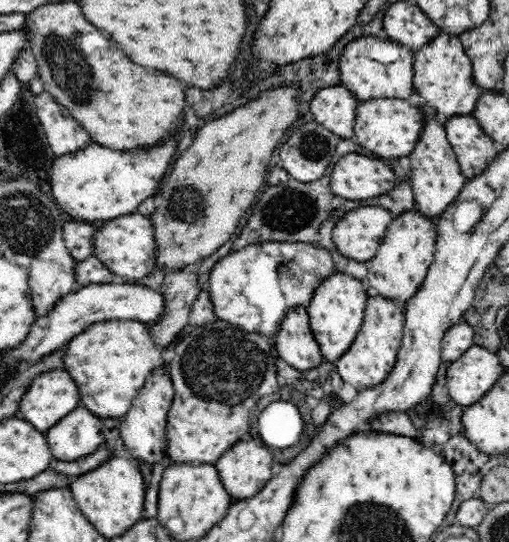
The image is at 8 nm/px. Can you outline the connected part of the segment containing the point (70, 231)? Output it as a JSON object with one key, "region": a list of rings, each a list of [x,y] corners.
{"region":[[[71,219],[63,224],[63,239],[66,248],[76,262],[93,255],[91,236],[94,235],[95,228],[95,224],[82,223]]]}

